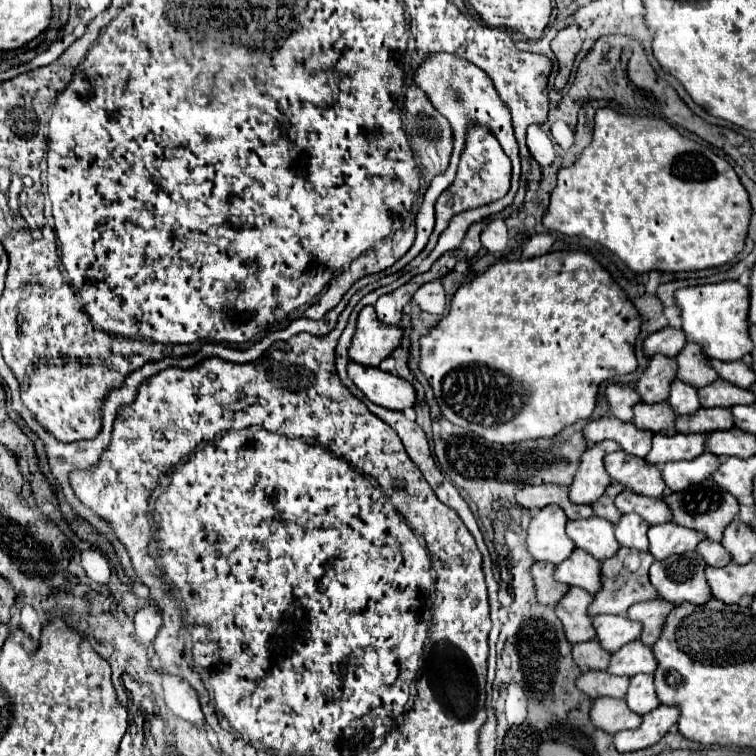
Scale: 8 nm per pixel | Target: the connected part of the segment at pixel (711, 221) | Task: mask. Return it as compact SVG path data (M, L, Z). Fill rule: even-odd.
M599 108L597 114L595 114L593 142L581 152L581 156L571 166L561 168L559 174L557 174L557 186L555 186L555 190L551 194L549 208L547 208L545 216L543 216L543 226L549 232L559 232L559 234L565 234L565 236L589 238L589 240L609 248L613 254L617 254L619 260L623 260L629 270L633 270L637 274L645 274L645 272L651 272L651 270L657 270L657 272L705 270L705 268L715 268L715 266L723 266L723 264L731 262L743 250L749 218L751 218L751 204L749 204L749 196L747 196L743 184L739 182L739 178L737 178L735 170L731 168L731 164L727 164L727 160L717 156L709 146L681 136L663 118L625 116L625 114L617 114L611 108Z

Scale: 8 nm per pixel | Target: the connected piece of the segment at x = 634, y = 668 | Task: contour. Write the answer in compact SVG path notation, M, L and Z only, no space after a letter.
M639 640L625 644L621 650L611 654L609 674L615 676L635 676L635 674L653 674L655 672L655 658L649 646L643 646Z

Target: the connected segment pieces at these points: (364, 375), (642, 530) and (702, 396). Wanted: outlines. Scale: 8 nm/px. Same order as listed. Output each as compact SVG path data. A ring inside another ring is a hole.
M349 362L347 374L353 384L377 406L389 410L405 410L415 402L413 386L399 376L381 372L379 368L359 366L355 362Z
M625 514L615 524L615 538L617 538L619 546L645 552L649 546L647 530L649 530L649 526L647 526L647 522L643 522L643 518L639 518L637 514Z
M715 380L709 386L703 386L699 392L699 402L703 408L731 408L737 404L753 404L755 396L749 390L735 388L729 382Z

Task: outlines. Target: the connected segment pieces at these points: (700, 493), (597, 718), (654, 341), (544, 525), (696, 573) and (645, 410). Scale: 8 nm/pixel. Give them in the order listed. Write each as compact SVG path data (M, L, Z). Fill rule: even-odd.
M703 480L699 484L689 486L687 490L681 490L681 492L665 494L663 500L665 500L665 504L671 510L675 524L691 528L691 530L697 530L697 532L703 532L711 542L721 542L725 526L739 512L737 498L733 494L729 494L727 490L723 490L721 486L715 486L715 482L711 482L711 480Z
M597 698L591 706L591 722L609 734L615 734L619 730L639 726L641 716L631 712L623 700Z
M663 328L663 330L657 330L655 334L649 334L645 338L643 352L647 356L663 354L667 358L675 358L675 354L679 354L679 350L683 346L685 346L685 338L679 328Z
M555 504L541 508L527 528L527 552L535 562L559 564L575 550L575 544L565 534L567 516Z
M697 552L669 556L663 562L653 562L651 584L659 598L681 604L703 604L711 598L711 590L705 582L705 562Z
M665 402L659 404L635 404L633 424L639 430L651 430L653 434L675 434L675 414Z

